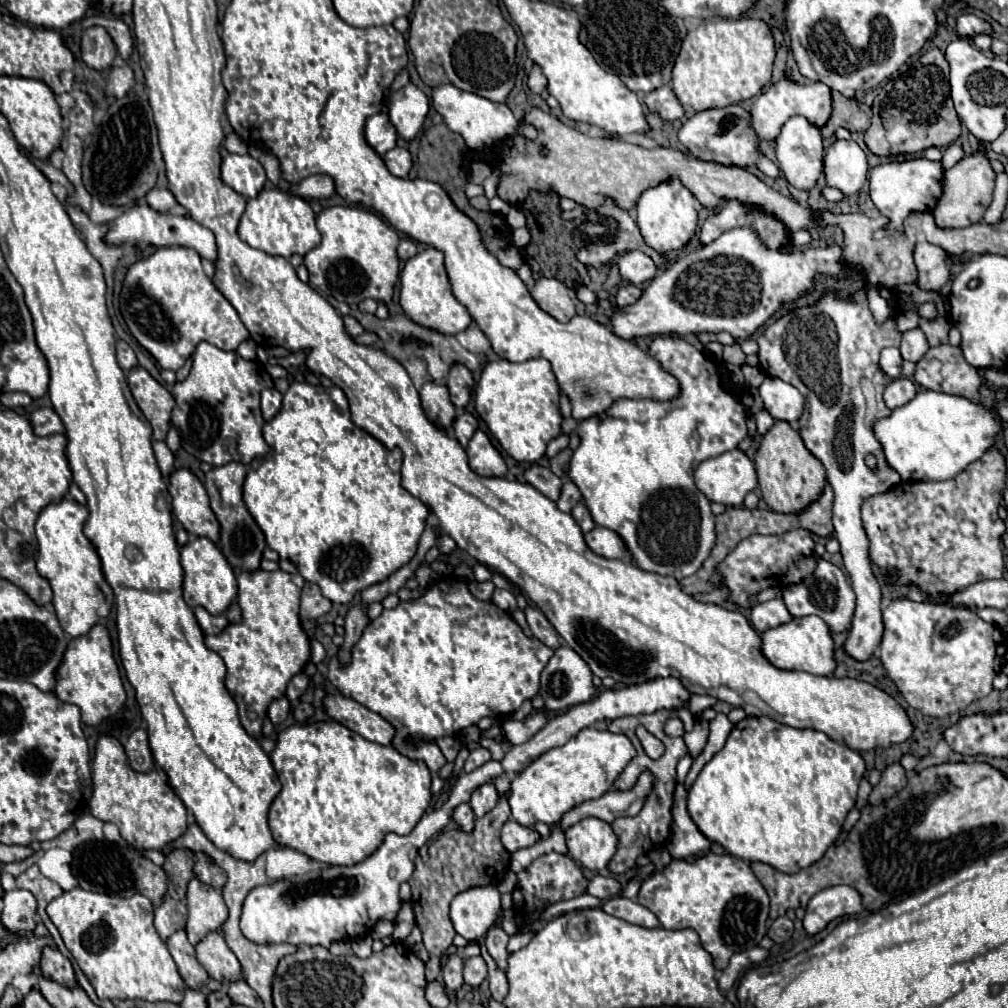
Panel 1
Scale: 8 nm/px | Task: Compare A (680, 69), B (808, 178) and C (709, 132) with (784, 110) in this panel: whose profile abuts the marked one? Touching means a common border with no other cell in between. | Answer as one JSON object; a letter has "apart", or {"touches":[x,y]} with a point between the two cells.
{"A":{"touches":[759,94]},"B":{"touches":[797,115]},"C":{"touches":[751,125]}}

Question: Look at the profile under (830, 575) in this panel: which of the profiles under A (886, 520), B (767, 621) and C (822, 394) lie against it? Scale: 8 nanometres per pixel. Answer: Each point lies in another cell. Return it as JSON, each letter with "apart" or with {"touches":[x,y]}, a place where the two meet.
{"A":"apart","B":{"touches":[786,606]},"C":{"touches":[855,598]}}

